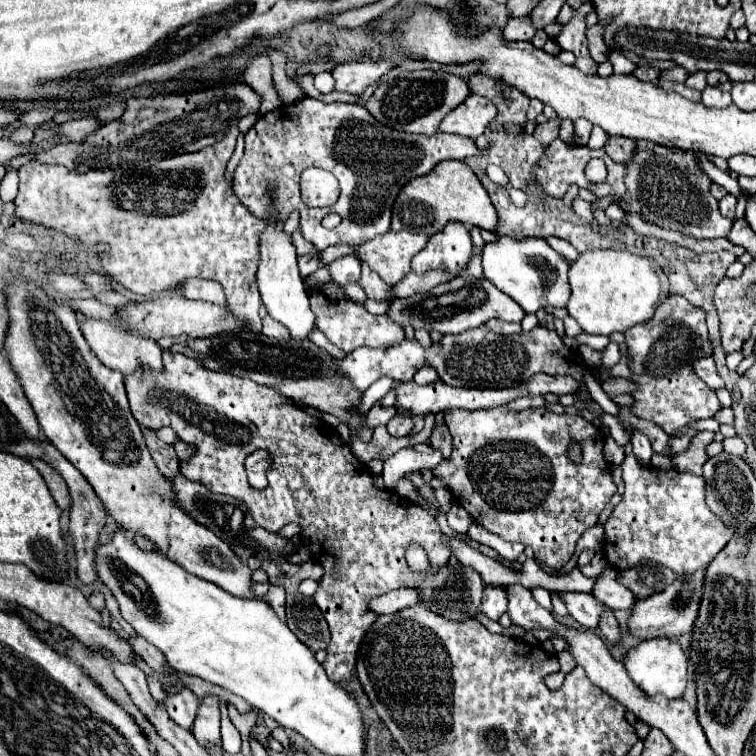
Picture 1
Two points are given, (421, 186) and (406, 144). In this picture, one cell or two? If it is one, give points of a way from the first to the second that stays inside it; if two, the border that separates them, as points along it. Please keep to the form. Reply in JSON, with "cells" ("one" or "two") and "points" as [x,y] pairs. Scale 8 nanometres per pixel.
{"cells":"two","points":[[390,230],[392,205],[399,195],[400,189],[409,180],[427,175],[427,172],[432,171],[444,159],[465,160]]}

